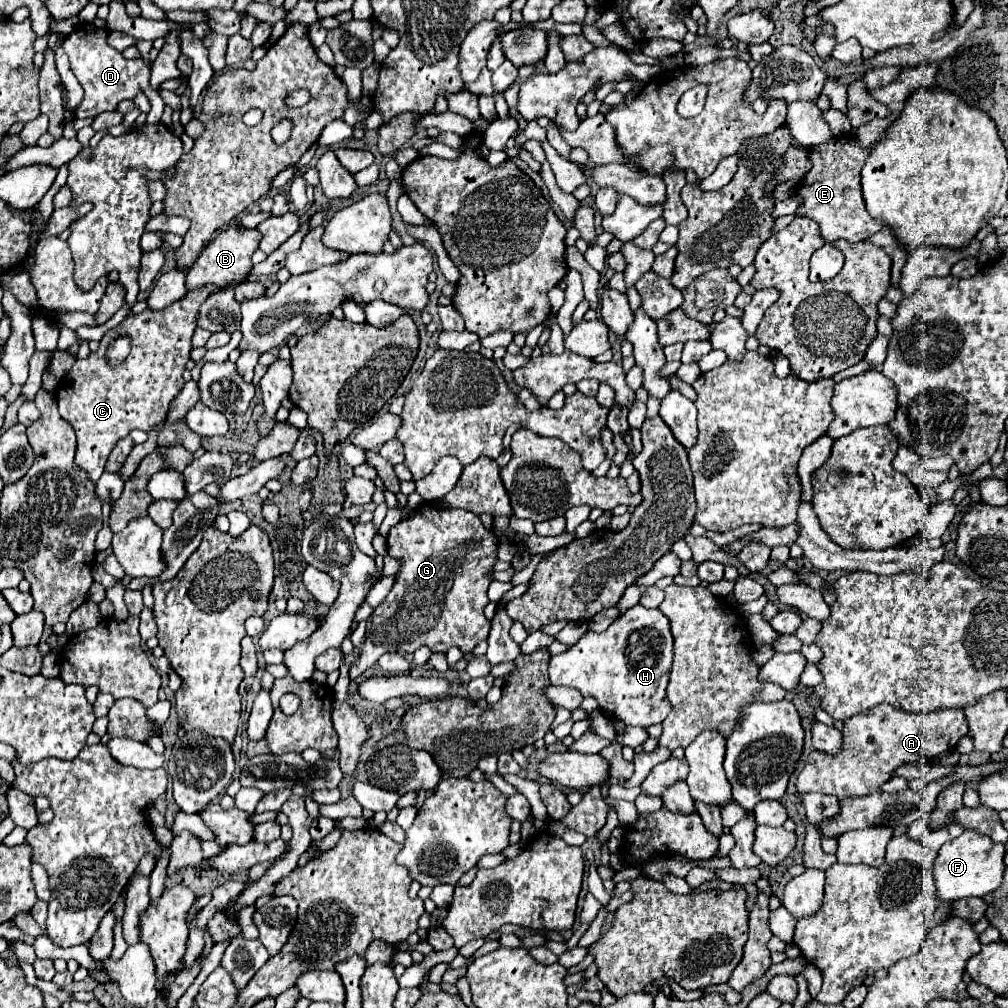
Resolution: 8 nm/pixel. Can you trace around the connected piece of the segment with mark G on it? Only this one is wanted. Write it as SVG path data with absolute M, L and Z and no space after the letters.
M423 502L407 520L401 520L391 528L387 538L387 552L401 560L401 568L397 572L393 590L373 612L371 628L365 636L361 656L349 672L351 680L359 678L367 668L377 664L379 656L385 652L413 654L421 646L427 646L431 652L447 652L447 648L457 646L467 654L487 638L491 628L491 622L483 616L483 608L489 602L487 586L491 582L491 568L497 560L497 536L495 532L485 530L477 514L465 510L437 510L431 508L429 502Z

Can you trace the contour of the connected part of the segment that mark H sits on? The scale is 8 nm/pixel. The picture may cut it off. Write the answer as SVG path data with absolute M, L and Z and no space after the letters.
M637 604L623 616L619 616L605 632L597 634L593 630L587 630L573 648L569 648L559 656L553 656L549 662L549 680L551 684L573 686L583 696L597 698L599 708L609 718L621 718L629 726L647 728L651 724L661 724L671 712L671 704L665 696L671 660L673 660L673 638L669 632L667 616L657 608L651 610Z

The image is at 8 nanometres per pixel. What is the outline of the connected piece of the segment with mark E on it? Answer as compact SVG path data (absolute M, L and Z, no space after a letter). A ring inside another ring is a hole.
M855 134L835 136L825 144L807 148L811 170L797 184L795 196L801 198L801 206L795 210L795 216L807 216L815 220L821 228L821 236L827 242L841 238L847 242L861 242L883 228L865 210L865 200L861 194L861 168L869 158L871 148L873 144L863 148Z

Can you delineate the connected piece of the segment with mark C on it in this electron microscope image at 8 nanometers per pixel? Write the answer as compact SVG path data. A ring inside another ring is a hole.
M201 288L197 292L187 292L187 296L169 308L129 314L117 328L105 334L97 352L91 352L91 356L85 360L77 360L71 372L61 378L57 386L59 414L73 426L77 434L75 464L87 472L91 482L99 480L107 456L121 438L135 428L149 430L153 424L165 420L171 400L185 384L181 374L191 358L191 336L197 326L199 306L215 290L217 288ZM123 332L131 336L131 354L123 364L109 368L105 348L117 334Z

